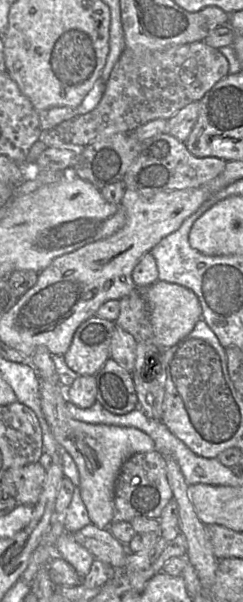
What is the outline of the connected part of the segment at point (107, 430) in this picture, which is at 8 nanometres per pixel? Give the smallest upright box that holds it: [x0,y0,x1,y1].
[38,376,155,529]

